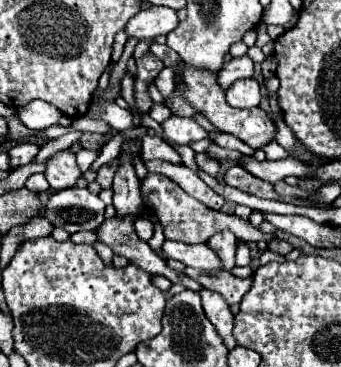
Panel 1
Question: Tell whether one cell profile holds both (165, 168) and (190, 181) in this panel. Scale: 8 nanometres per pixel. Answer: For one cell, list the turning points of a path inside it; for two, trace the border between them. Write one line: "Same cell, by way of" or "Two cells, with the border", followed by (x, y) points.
Same cell, by way of (178, 173)

